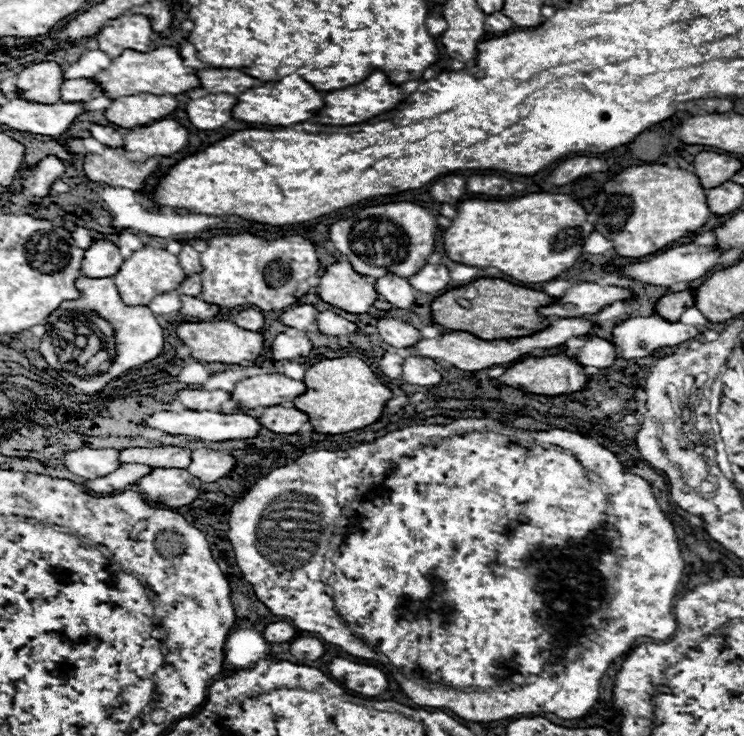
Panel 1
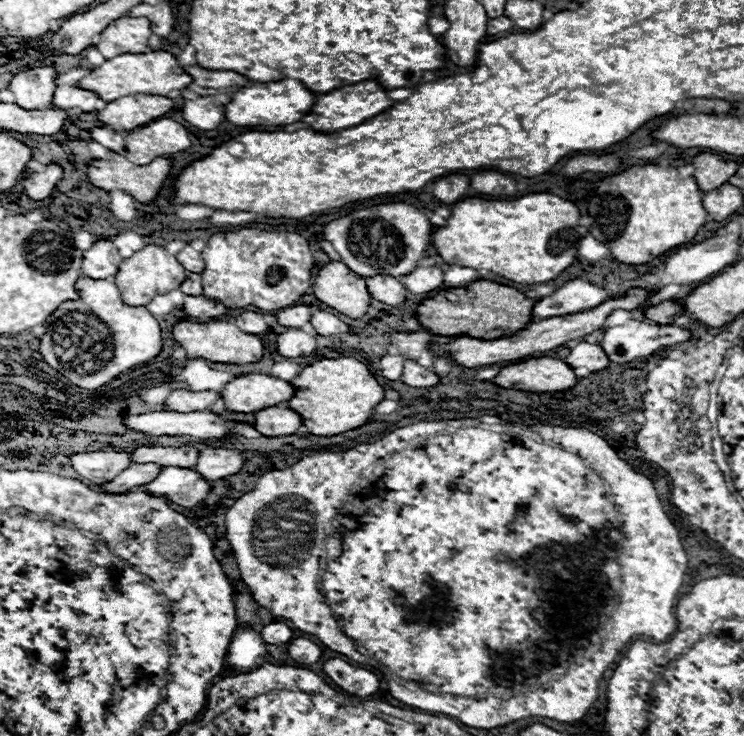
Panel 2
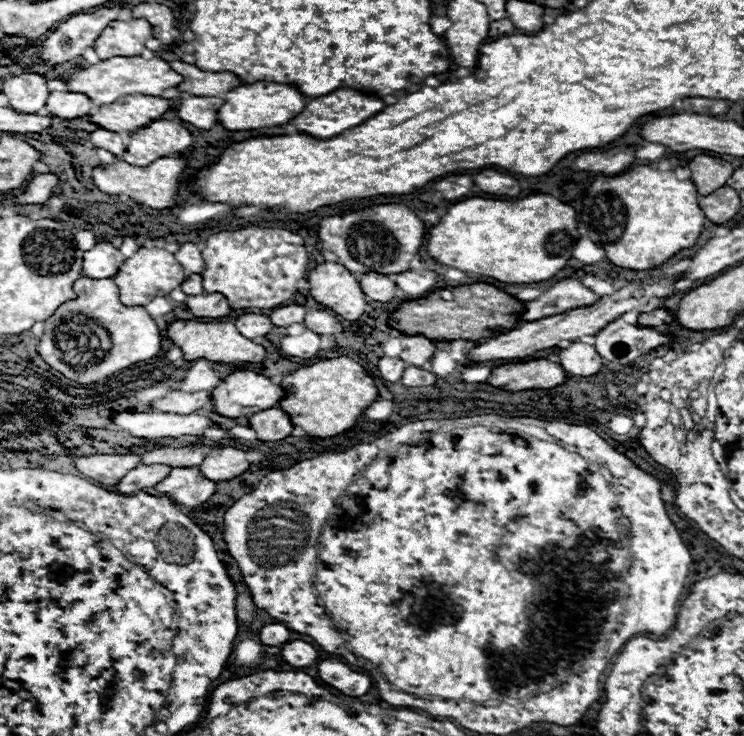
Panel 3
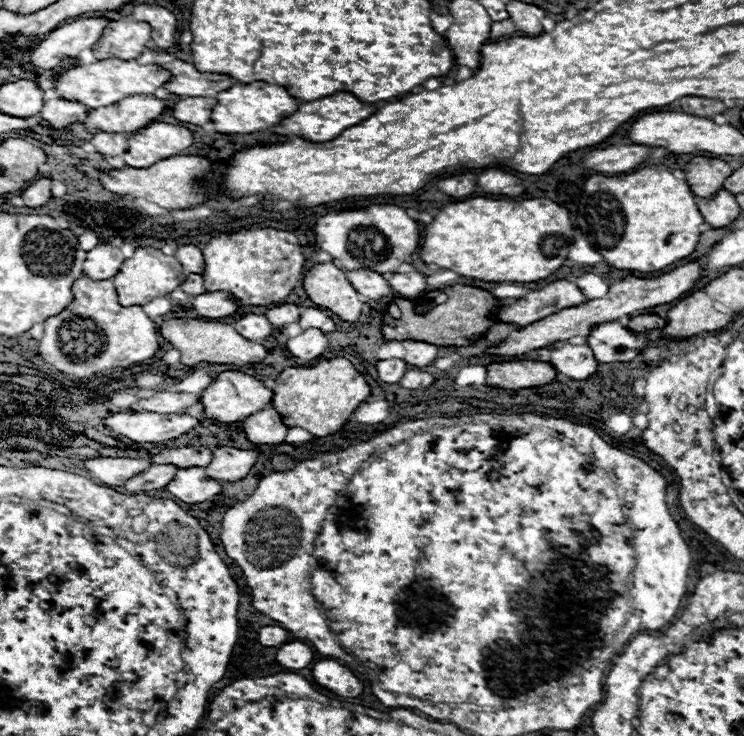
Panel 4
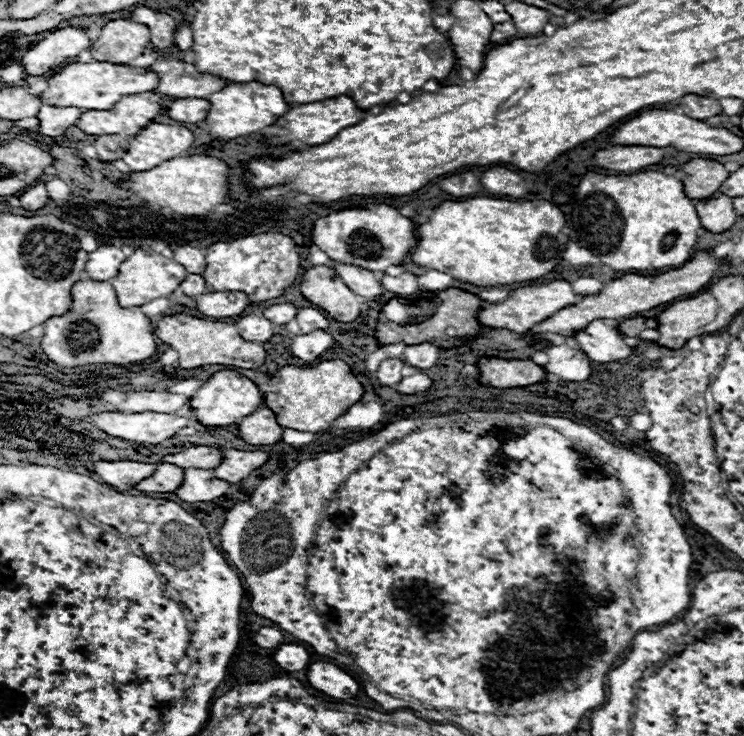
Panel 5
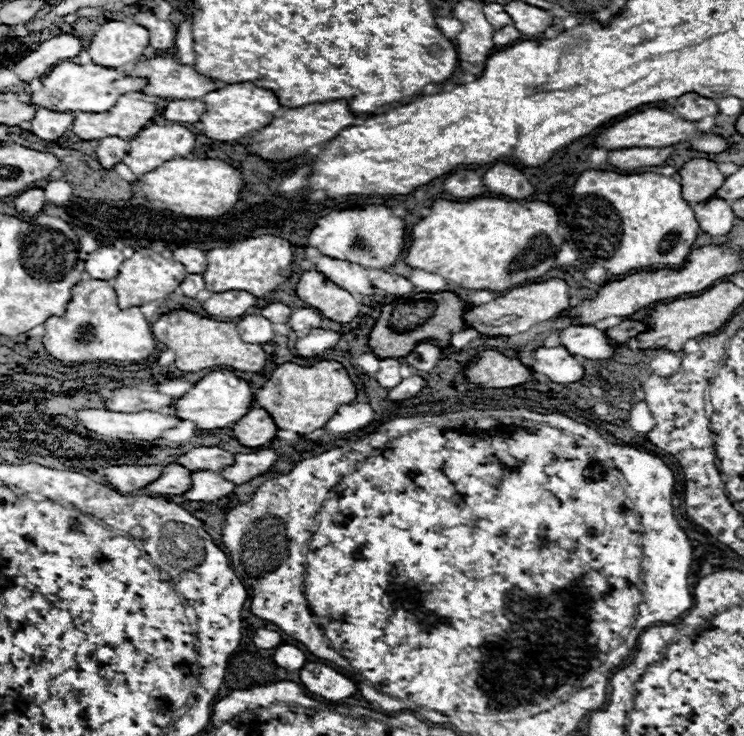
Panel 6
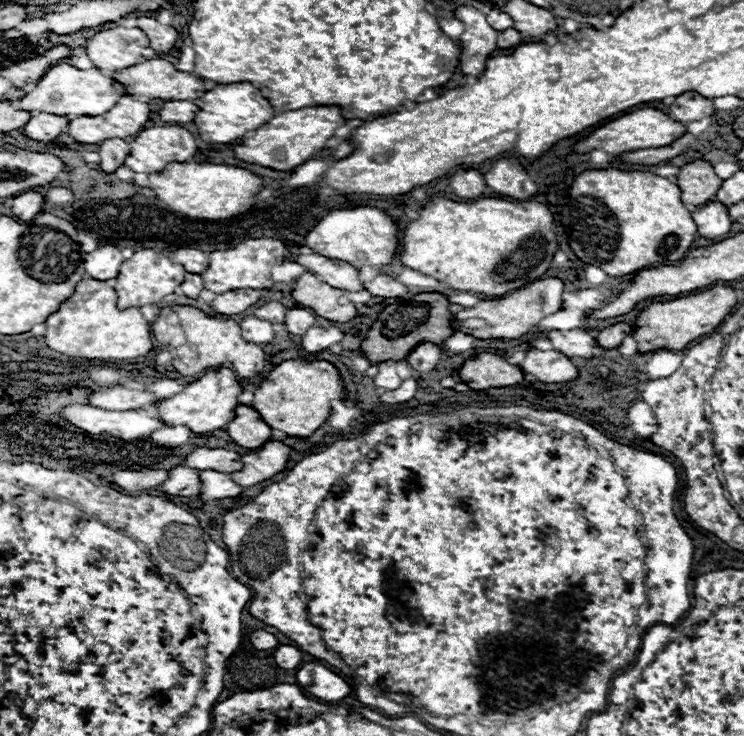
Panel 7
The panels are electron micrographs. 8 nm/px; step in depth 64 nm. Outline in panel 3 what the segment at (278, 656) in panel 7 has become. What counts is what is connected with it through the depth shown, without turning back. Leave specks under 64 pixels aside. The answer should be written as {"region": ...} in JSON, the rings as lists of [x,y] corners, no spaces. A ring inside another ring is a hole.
{"region":[[[294,640],[294,642],[286,642],[282,646],[282,652],[280,652],[282,660],[294,668],[304,668],[304,666],[310,666],[318,652],[314,650],[312,644],[304,642],[304,640]]]}

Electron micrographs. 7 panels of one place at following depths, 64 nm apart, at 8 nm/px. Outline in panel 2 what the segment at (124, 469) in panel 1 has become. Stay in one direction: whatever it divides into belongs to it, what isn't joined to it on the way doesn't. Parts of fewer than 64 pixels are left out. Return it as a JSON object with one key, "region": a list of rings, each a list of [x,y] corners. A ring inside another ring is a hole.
{"region":[[[132,463],[132,466],[124,472],[120,472],[120,476],[116,476],[112,482],[108,484],[102,484],[102,488],[106,492],[130,492],[132,488],[138,488],[138,486],[144,486],[146,482],[152,482],[158,474],[160,474],[162,466],[154,463],[138,464]]]}

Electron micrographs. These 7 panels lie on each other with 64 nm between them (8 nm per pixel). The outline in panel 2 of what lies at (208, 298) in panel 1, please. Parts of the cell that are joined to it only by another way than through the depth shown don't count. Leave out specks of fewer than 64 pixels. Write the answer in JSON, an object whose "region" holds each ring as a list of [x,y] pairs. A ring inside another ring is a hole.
{"region":[[[242,228],[238,232],[220,232],[220,234],[214,234],[206,248],[202,250],[202,258],[204,258],[204,272],[202,272],[202,288],[204,288],[204,296],[206,298],[214,298],[214,300],[220,300],[224,302],[228,308],[244,308],[244,306],[256,306],[256,308],[262,308],[262,310],[278,310],[278,308],[284,308],[284,306],[290,306],[294,304],[302,294],[306,294],[306,290],[310,288],[310,270],[312,270],[312,252],[310,252],[310,246],[308,242],[300,236],[300,234],[294,234],[294,232],[268,232],[268,230],[258,230],[258,228]]]}

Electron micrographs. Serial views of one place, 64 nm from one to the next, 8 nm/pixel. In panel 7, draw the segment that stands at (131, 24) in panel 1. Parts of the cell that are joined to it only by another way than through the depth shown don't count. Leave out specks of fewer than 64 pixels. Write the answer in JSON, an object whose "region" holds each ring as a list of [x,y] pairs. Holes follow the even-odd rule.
{"region":[[[112,24],[88,40],[86,54],[98,70],[118,72],[136,66],[142,60],[144,48],[148,48],[148,38],[140,28]]]}

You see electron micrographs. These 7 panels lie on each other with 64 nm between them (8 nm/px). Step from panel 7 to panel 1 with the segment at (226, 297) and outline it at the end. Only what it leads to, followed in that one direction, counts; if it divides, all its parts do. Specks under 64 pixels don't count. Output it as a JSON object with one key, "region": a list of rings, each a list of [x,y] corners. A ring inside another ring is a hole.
{"region":[[[180,296],[182,300],[182,308],[180,312],[184,316],[194,316],[194,318],[200,318],[200,320],[206,320],[206,318],[214,318],[216,314],[220,314],[220,306],[216,304],[208,304],[200,298],[192,298],[192,296]]]}

